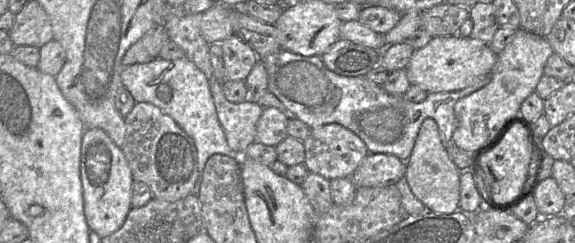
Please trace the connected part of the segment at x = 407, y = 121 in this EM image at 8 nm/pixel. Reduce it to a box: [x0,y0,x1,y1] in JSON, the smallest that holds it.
[259,50,492,162]

